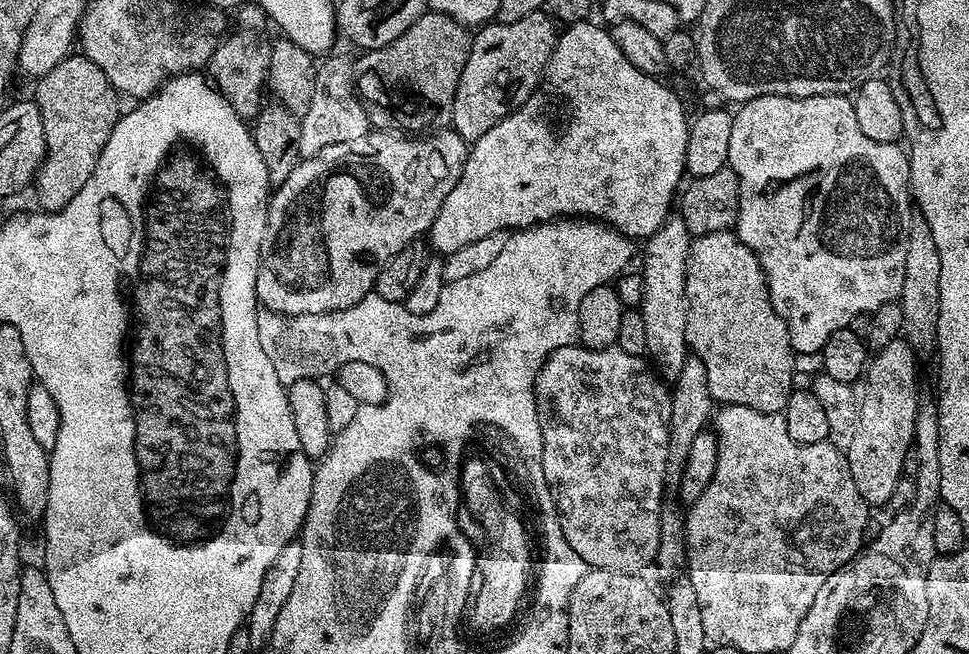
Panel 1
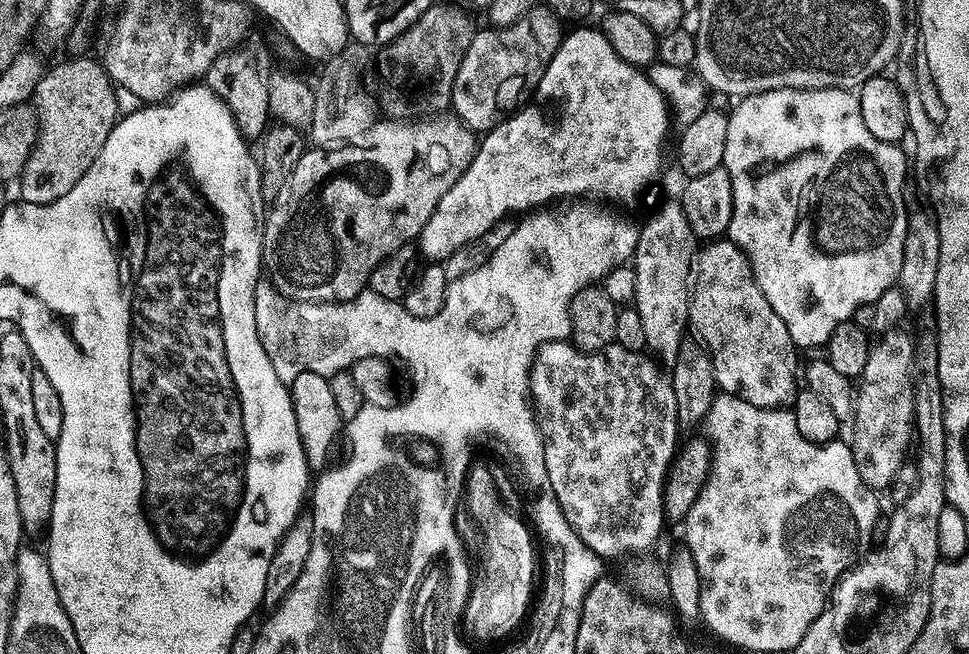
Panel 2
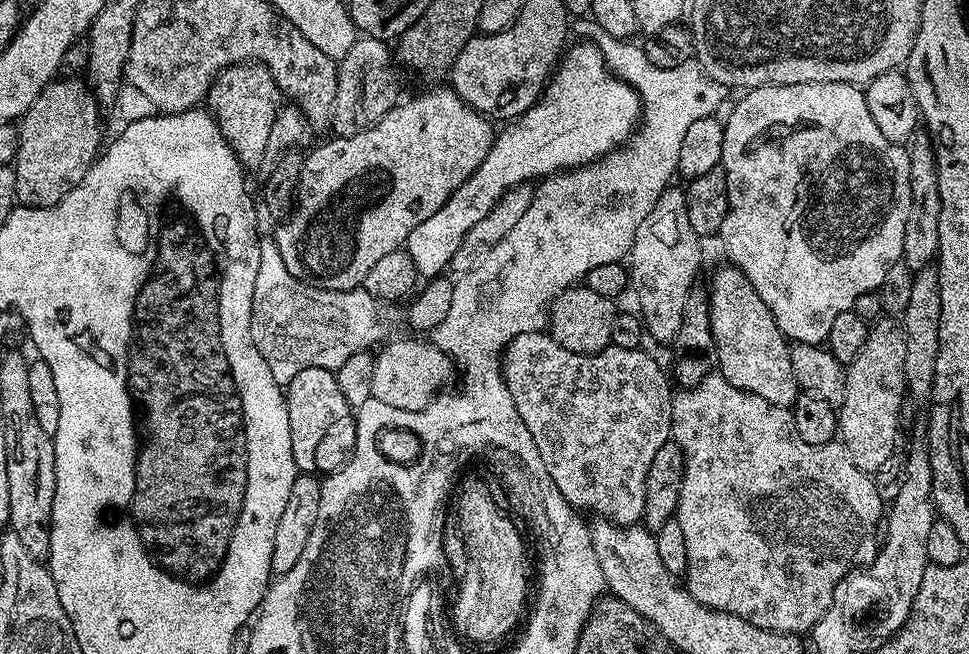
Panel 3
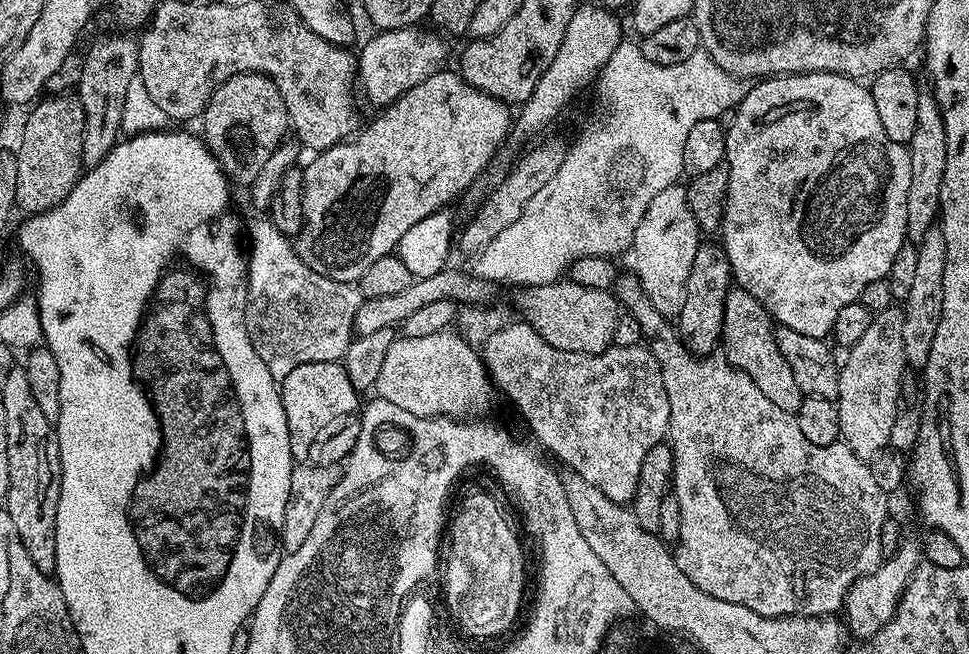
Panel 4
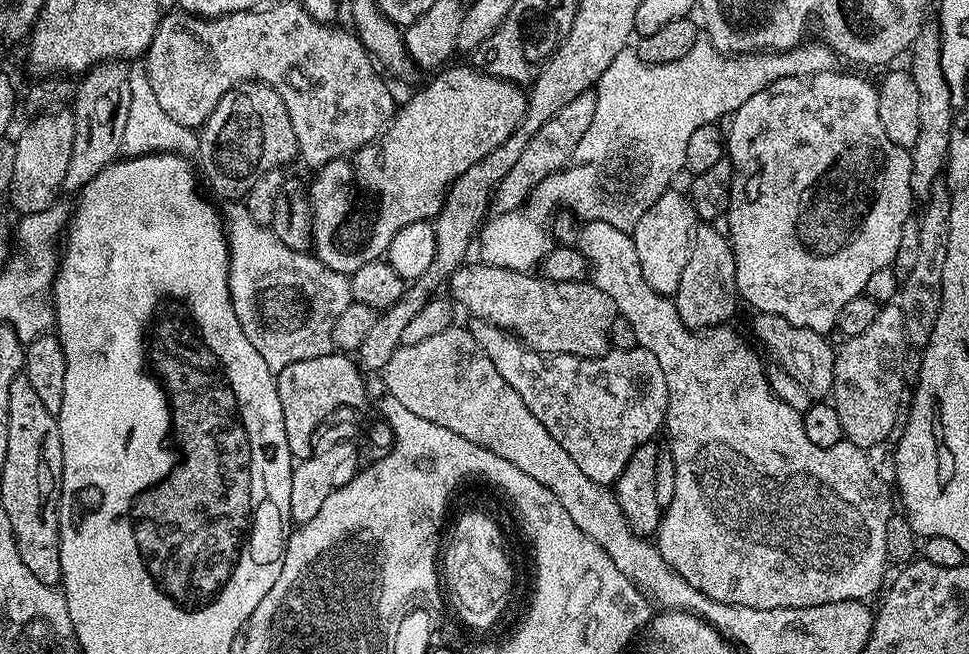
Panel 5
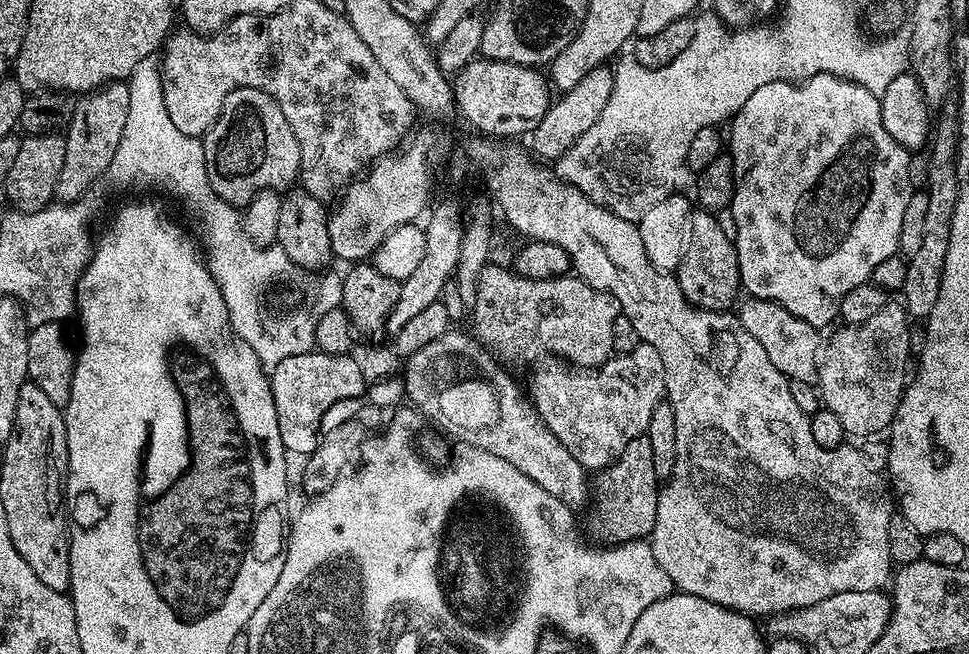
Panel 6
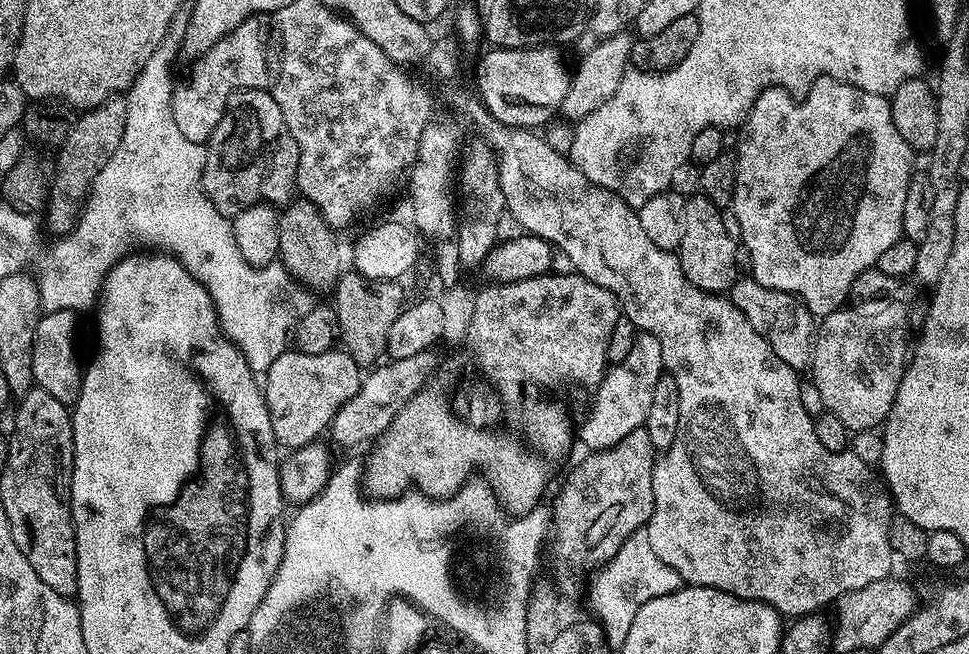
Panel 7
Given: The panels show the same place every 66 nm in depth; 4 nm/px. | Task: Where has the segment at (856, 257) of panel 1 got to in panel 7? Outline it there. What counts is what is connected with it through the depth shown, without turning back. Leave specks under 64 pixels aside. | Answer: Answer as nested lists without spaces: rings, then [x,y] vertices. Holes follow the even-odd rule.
[[[821,76],[820,79],[814,81],[812,87],[803,93],[800,99],[794,98],[793,93],[785,92],[783,88],[768,88],[758,94],[744,123],[739,125],[739,132],[740,137],[734,145],[736,181],[730,216],[736,219],[736,224],[740,227],[738,240],[743,251],[744,248],[748,251],[748,264],[752,267],[751,279],[757,280],[759,284],[770,290],[789,292],[812,311],[813,317],[823,318],[831,312],[837,312],[845,307],[854,278],[858,278],[862,270],[876,267],[878,258],[882,258],[882,253],[890,250],[890,246],[894,246],[894,242],[902,236],[902,205],[906,202],[906,186],[914,175],[914,167],[912,168],[914,153],[912,147],[906,142],[906,138],[902,138],[902,134],[898,134],[898,128],[894,126],[889,97],[870,94],[858,86],[829,76]]]

